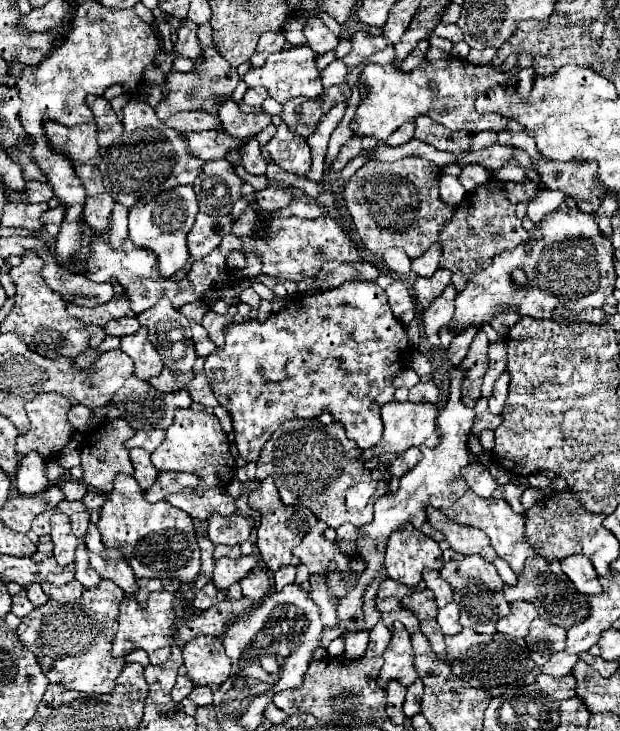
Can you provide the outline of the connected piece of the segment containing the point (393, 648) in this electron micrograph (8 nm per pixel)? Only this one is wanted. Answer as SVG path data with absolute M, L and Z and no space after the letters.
M394 630L390 644L382 654L384 666L380 670L378 684L382 688L386 688L386 684L390 680L398 680L404 686L410 686L418 678L412 656L414 654L412 654L412 646L410 646L410 634L406 630Z

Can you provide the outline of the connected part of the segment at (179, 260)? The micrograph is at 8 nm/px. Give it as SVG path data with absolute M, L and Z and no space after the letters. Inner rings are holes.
M176 186L172 190L160 192L158 198L146 204L136 204L130 210L130 240L140 248L152 250L158 256L160 274L164 278L170 278L190 258L186 236L196 216L198 216L198 202L196 202L192 186Z

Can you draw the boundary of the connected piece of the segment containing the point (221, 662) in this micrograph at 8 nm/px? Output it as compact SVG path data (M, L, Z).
M196 636L184 648L184 666L188 668L188 676L200 684L196 686L188 698L196 702L196 706L212 704L212 690L208 684L222 684L230 676L230 660L224 652L220 638L216 636Z

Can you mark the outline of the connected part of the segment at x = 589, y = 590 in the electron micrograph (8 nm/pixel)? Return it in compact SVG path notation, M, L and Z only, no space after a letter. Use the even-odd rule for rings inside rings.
M568 556L562 560L562 572L574 582L574 586L586 594L586 596L594 596L600 594L600 582L598 582L598 574L592 568L592 562L586 556Z

